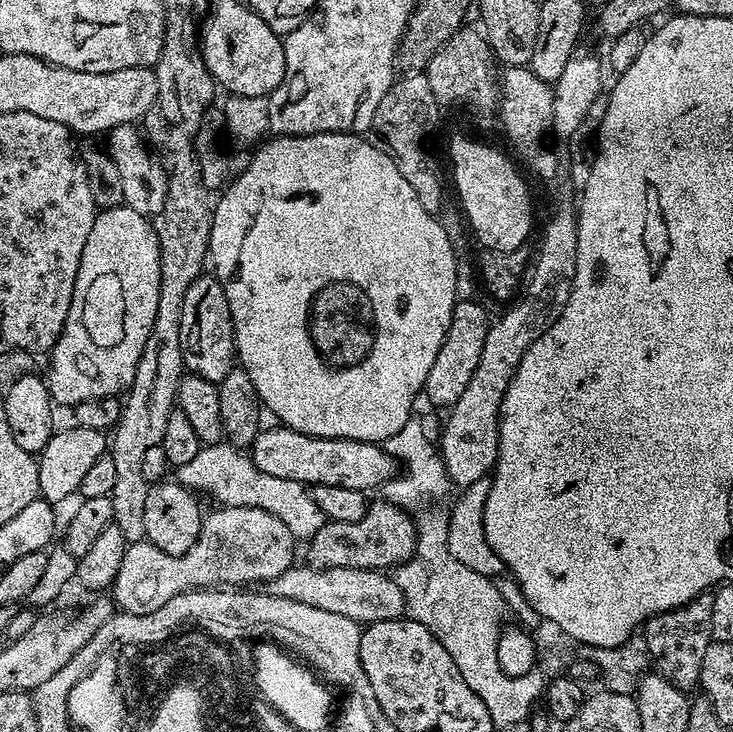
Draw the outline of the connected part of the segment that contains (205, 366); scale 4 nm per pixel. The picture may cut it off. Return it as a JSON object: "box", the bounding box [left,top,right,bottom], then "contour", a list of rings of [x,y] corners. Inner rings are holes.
{"box":[180,274,237,385],"contour":[[[202,274],[186,290],[186,302],[180,323],[180,345],[185,369],[193,376],[206,378],[214,385],[230,374],[237,363],[236,332],[232,329],[232,315],[224,288],[215,275]]]}

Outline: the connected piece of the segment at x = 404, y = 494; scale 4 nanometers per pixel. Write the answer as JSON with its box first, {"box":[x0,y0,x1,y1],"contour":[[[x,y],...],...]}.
{"box":[382,415,450,510],"contour":[[[419,415],[409,416],[402,430],[398,430],[390,439],[383,441],[382,448],[402,465],[402,474],[404,470],[404,476],[397,475],[383,485],[382,496],[389,504],[396,504],[405,510],[413,510],[412,508],[420,508],[431,500],[440,500],[447,494],[450,481],[444,459],[440,457],[439,447],[426,438]]]}

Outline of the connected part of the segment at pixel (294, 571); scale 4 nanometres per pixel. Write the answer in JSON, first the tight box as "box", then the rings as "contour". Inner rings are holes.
{"box":[267,566,405,626],"contour":[[[293,566],[278,574],[276,580],[267,581],[268,595],[290,598],[294,602],[306,602],[306,606],[318,606],[318,610],[330,610],[330,614],[342,614],[342,618],[350,618],[361,626],[398,620],[405,615],[402,590],[398,582],[383,571],[374,568],[307,567]]]}

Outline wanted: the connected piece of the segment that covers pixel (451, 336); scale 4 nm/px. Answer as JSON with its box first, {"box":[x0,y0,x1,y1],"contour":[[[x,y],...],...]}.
{"box":[422,298,489,410],"contour":[[[464,298],[457,299],[452,311],[452,321],[434,358],[434,366],[430,366],[430,374],[426,374],[422,389],[423,395],[428,395],[429,402],[437,404],[432,406],[448,410],[458,402],[458,398],[462,398],[470,378],[474,378],[474,370],[478,370],[478,358],[482,358],[482,346],[486,342],[489,327],[488,312],[482,305]]]}

